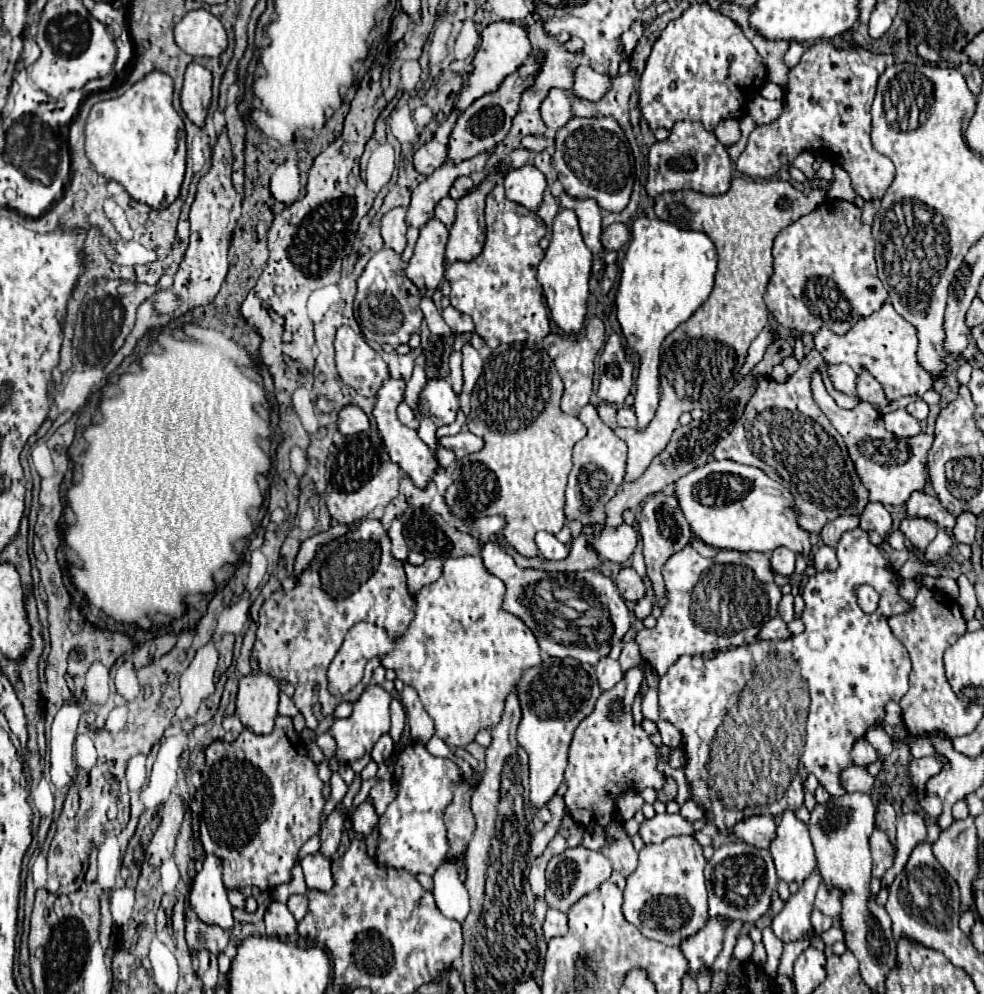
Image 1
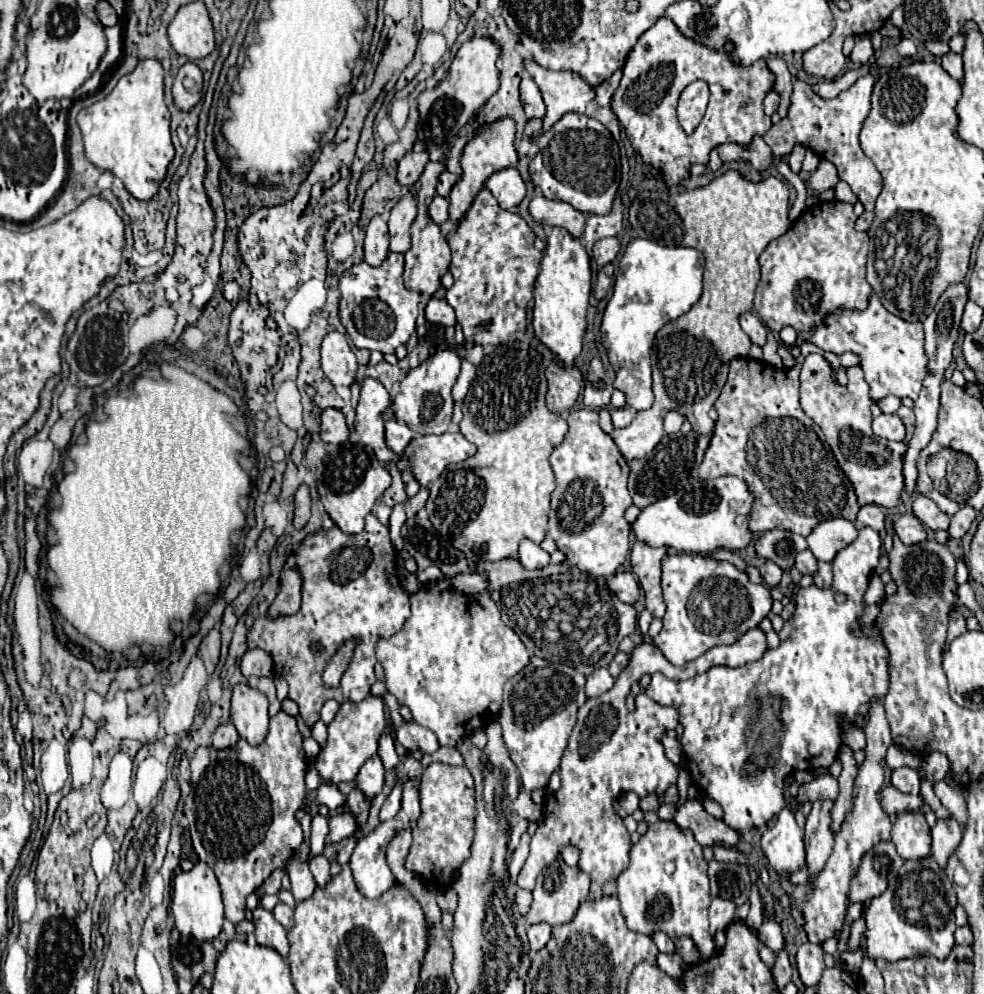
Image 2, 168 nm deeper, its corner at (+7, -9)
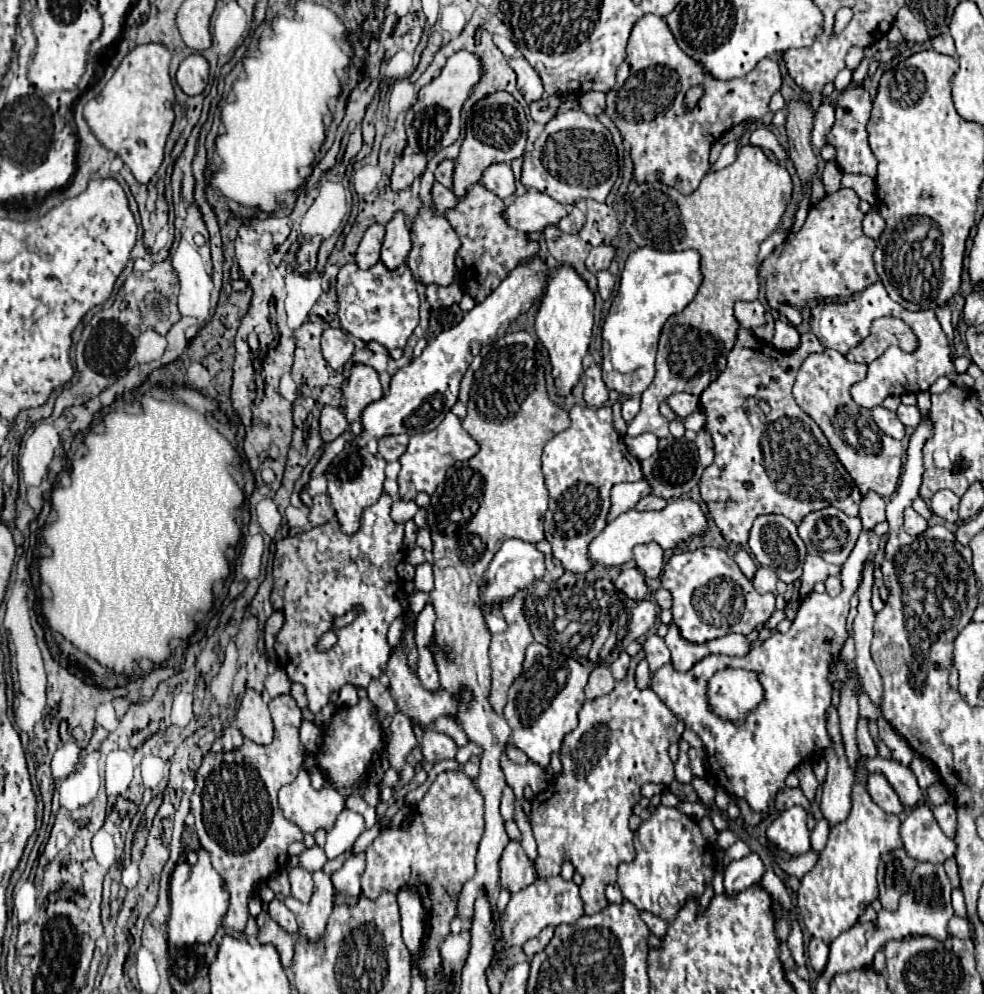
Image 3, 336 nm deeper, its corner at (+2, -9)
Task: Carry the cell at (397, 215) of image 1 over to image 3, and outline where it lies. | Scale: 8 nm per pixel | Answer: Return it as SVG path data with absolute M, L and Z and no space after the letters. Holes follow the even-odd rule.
M379 223L371 225L365 231L365 235L363 235L363 239L361 239L361 243L359 243L357 251L355 251L355 261L357 261L357 265L361 269L369 269L379 261L383 237L385 237L385 227L379 225Z

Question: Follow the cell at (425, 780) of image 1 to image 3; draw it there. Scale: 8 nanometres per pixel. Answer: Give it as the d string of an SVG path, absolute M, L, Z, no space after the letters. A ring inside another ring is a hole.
M365 853L355 855L345 861L345 865L331 875L333 879L333 889L337 895L349 895L357 897L361 893L361 873L365 869Z

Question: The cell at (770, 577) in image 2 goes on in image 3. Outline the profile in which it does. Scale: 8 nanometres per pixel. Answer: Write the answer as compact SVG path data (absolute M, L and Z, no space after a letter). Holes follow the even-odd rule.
M759 567L753 575L753 587L757 593L773 593L775 591L775 583L777 583L777 575L771 567Z

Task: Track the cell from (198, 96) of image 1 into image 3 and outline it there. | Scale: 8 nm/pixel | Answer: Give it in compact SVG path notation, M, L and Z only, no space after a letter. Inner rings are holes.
M193 53L185 57L177 69L177 83L187 95L199 95L209 81L209 63L203 55Z

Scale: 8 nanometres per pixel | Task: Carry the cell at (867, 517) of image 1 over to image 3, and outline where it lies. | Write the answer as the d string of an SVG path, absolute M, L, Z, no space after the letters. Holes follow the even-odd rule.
M869 491L861 499L859 517L861 517L865 529L873 529L877 523L885 521L885 505L887 505L887 501L881 495L877 495L875 491Z

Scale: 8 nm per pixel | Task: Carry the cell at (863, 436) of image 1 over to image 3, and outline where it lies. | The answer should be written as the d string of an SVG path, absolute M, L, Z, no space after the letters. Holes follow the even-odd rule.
M825 349L821 355L809 355L803 361L803 367L797 373L793 385L793 397L797 405L821 427L831 449L837 459L843 463L861 495L867 491L877 491L883 497L889 497L897 489L897 481L901 475L901 443L889 435L885 435L875 421L871 419L871 411L859 407L851 395L849 387L861 381L867 375L867 365L847 361L839 351Z

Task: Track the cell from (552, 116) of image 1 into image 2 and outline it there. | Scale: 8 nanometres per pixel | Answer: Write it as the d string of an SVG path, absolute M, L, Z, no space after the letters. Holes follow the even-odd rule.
M524 77L520 83L520 97L528 119L544 119L544 99L532 77Z

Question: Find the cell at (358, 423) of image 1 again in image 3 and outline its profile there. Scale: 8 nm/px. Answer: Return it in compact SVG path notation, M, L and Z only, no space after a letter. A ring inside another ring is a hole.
M323 407L321 411L321 439L325 443L331 443L333 439L337 439L341 433L345 433L345 429L349 427L343 409L341 407Z

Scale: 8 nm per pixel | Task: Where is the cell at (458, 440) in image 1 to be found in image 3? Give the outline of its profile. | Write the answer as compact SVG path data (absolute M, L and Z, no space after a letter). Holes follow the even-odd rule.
M449 411L437 429L421 435L413 435L409 439L407 451L401 455L401 471L399 471L399 497L403 501L413 501L417 493L433 495L437 485L445 479L445 473L457 461L467 461L479 451L479 445L473 437L461 427L461 419Z

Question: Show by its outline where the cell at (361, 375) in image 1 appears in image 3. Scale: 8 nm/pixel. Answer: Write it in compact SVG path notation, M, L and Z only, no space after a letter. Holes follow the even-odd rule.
M325 329L321 335L321 351L331 369L339 371L353 355L353 343L343 329Z

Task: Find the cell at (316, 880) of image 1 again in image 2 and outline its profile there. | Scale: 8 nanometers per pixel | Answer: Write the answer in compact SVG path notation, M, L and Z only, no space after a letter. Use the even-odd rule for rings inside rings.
M296 857L288 861L286 865L286 871L288 871L288 877L290 877L290 891L294 895L296 901L304 901L304 899L310 899L314 895L314 889L316 889L316 881L312 879L312 873L310 873L310 867L308 863L302 863L298 861Z

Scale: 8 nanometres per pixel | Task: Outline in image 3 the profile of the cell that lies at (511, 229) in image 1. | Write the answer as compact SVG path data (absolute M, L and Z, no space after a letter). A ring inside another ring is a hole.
M475 183L469 187L469 191L457 201L453 211L447 211L445 217L453 225L453 229L461 237L461 249L459 255L465 261L465 291L475 297L475 301L483 301L507 275L511 269L515 269L519 263L531 259L539 253L539 243L527 241L527 235L511 229L507 221L503 219L505 203L487 191L483 185Z

